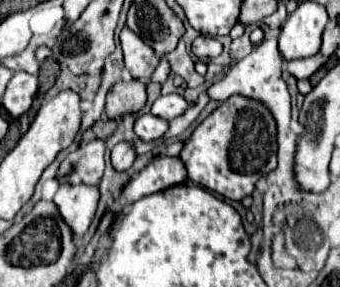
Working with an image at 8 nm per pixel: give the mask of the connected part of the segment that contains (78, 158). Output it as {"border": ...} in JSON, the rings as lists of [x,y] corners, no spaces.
{"border":[[[94,139],[90,143],[82,143],[74,153],[70,153],[58,169],[56,179],[62,183],[86,183],[98,185],[104,175],[104,149],[106,143]]]}

